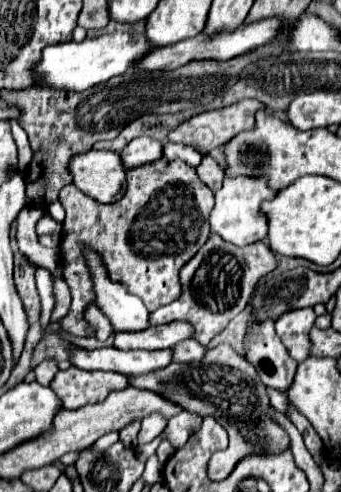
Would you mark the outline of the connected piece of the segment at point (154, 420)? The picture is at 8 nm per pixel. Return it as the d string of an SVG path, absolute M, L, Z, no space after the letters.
M150 414L142 420L142 428L138 433L138 444L143 445L152 442L166 426L166 418L160 414Z

